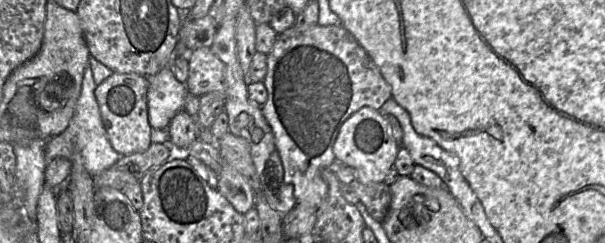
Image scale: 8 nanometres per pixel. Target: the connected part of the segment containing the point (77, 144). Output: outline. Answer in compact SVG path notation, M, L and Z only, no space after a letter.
M88 65L84 72L80 97L69 126L58 136L46 141L45 159L47 163L57 157L64 157L73 161L74 155L80 154L86 170L91 175L96 175L111 167L122 156L113 149L108 140L95 97L96 86L91 67Z

